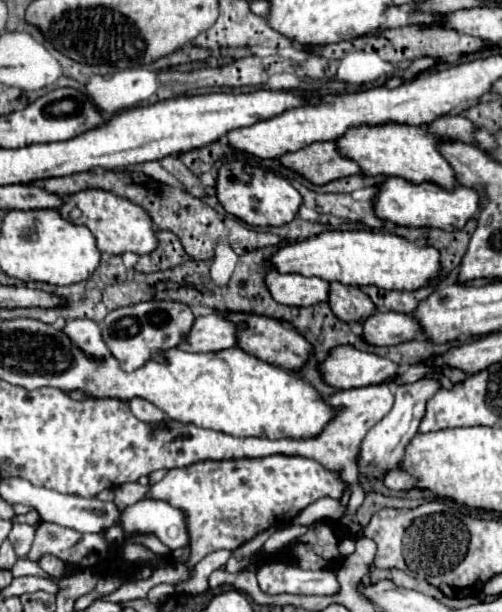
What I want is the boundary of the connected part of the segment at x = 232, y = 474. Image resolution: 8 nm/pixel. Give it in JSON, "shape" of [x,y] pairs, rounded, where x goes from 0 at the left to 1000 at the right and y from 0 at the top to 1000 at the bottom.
{"shape":[[[536,743],[520,750],[452,750],[452,753],[400,753],[380,757],[373,763],[341,766],[333,776],[309,789],[293,812],[329,815],[341,825],[357,828],[373,842],[376,877],[380,877],[380,913],[373,917],[380,926],[396,920],[412,904],[432,897],[472,897],[476,891],[504,881],[512,871],[532,861],[560,861],[584,851],[596,835],[639,812],[679,815],[683,786],[671,770],[655,770],[639,763],[639,757],[608,747],[572,747],[572,743]]]}

